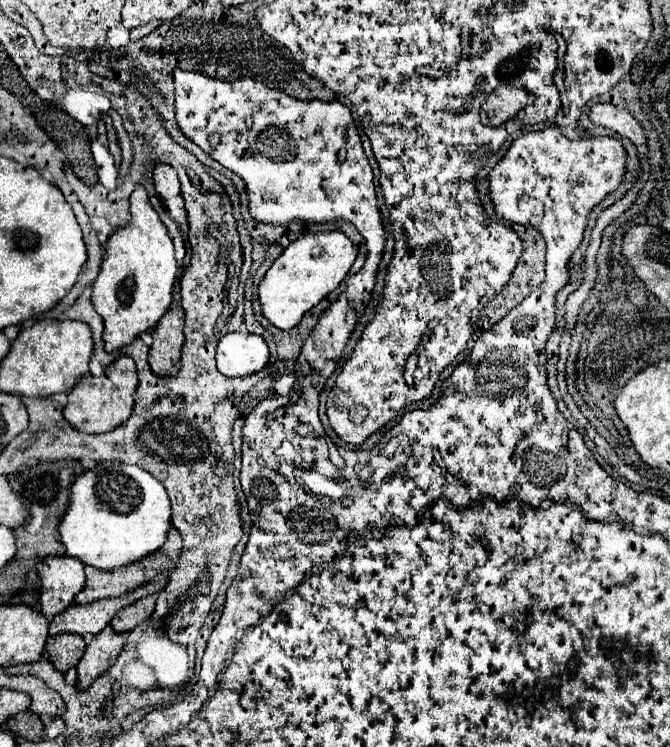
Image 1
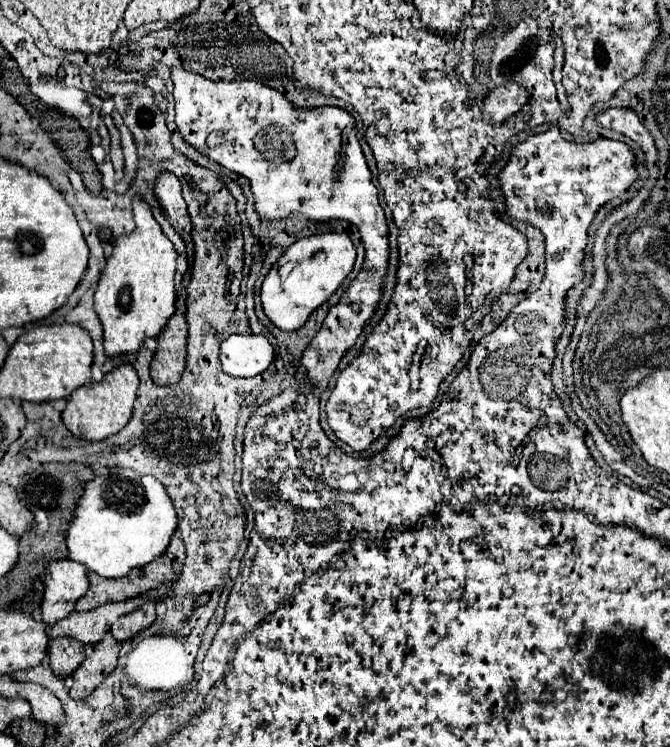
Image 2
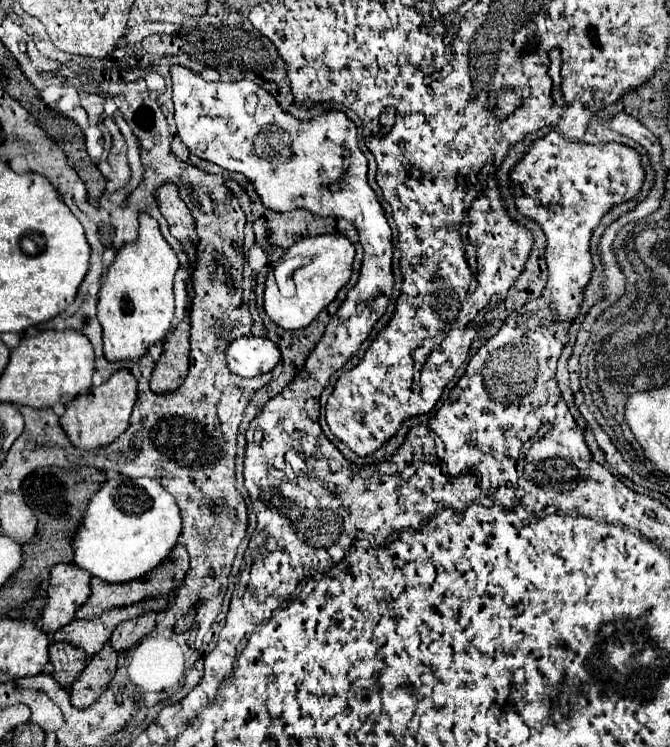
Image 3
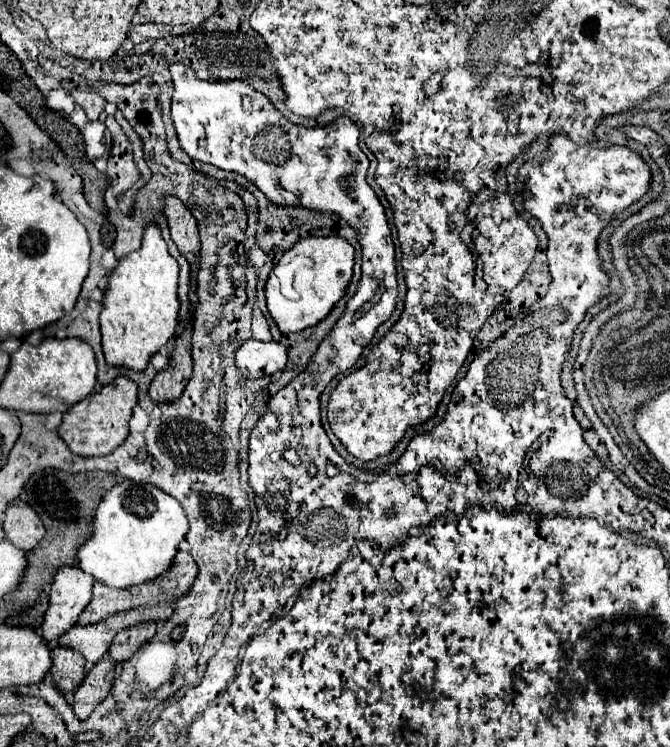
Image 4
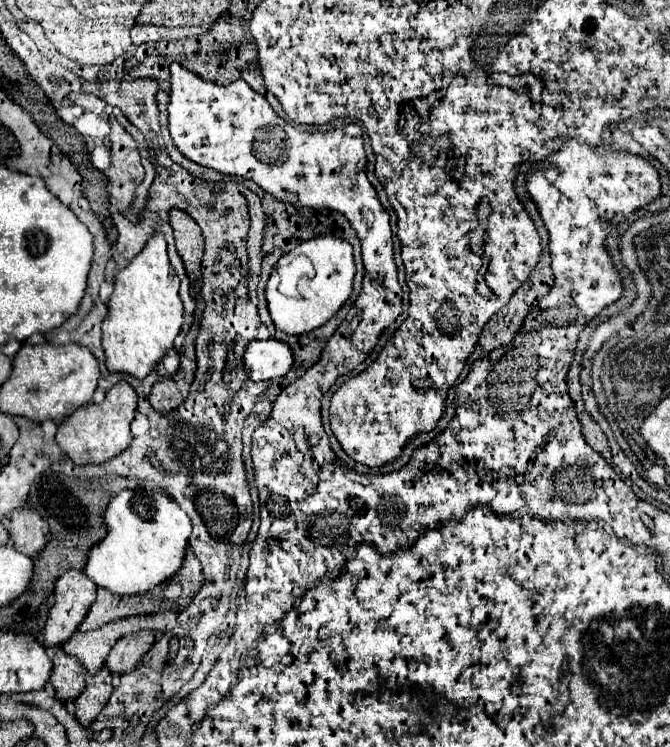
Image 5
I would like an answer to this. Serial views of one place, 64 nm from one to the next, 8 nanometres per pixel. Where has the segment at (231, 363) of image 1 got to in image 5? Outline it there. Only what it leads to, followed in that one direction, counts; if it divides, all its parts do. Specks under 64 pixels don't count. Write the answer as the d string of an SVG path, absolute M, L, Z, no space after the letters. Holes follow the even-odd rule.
M252 340L244 350L244 372L250 380L272 380L284 376L292 366L292 352L280 340Z

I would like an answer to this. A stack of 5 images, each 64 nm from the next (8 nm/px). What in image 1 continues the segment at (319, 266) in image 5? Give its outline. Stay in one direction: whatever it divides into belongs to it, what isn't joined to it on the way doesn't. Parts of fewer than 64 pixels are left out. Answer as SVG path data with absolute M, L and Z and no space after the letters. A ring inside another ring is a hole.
M340 230L306 234L294 240L274 260L274 264L268 268L258 286L262 314L280 330L294 328L302 320L304 312L314 308L326 294L330 294L346 278L354 260L356 260L354 244Z

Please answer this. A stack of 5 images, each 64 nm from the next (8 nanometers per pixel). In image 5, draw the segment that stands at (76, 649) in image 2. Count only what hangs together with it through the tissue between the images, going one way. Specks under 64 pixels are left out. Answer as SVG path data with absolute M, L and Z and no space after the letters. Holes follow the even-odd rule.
M66 656L64 660L60 660L60 664L54 664L50 674L50 684L56 690L56 698L66 702L76 698L84 690L86 672L76 658Z

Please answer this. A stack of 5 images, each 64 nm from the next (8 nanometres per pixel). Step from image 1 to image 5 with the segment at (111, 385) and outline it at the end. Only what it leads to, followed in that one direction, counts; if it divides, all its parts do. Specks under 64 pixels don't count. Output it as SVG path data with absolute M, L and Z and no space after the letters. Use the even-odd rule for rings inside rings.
M120 380L106 392L106 398L102 404L90 402L90 404L84 404L84 408L78 408L76 412L72 412L72 416L68 416L58 426L56 442L76 464L100 464L104 460L110 460L112 456L126 450L132 440L130 422L136 414L134 400L138 400L138 396L134 394L134 388L126 380Z

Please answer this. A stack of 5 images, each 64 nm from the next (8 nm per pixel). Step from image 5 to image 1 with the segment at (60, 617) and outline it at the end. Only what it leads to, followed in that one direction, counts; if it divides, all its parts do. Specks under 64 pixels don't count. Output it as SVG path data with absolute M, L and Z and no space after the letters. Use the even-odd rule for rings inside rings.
M46 556L40 562L40 606L46 618L66 610L84 588L84 564L72 556Z

